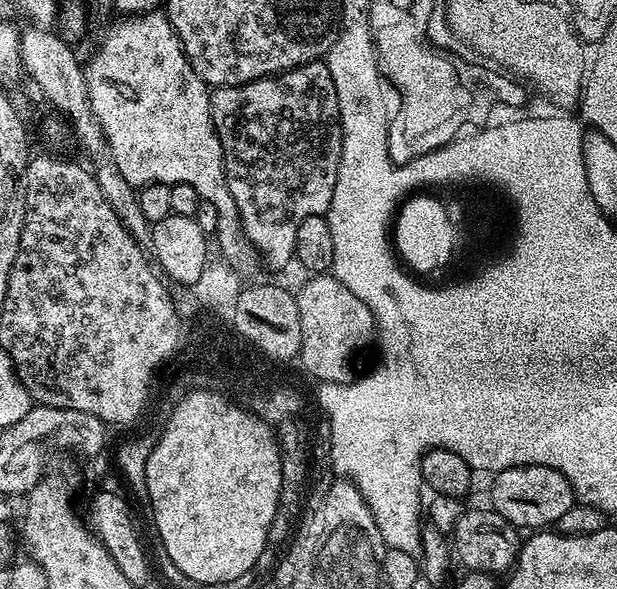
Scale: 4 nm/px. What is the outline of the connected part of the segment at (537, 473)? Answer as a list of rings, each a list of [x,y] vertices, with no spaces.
[[[523,464],[510,466],[506,470],[495,473],[492,480],[492,501],[490,507],[505,518],[517,530],[544,530],[555,526],[558,518],[566,514],[572,505],[577,503],[576,491],[558,470],[550,466],[538,464]]]

